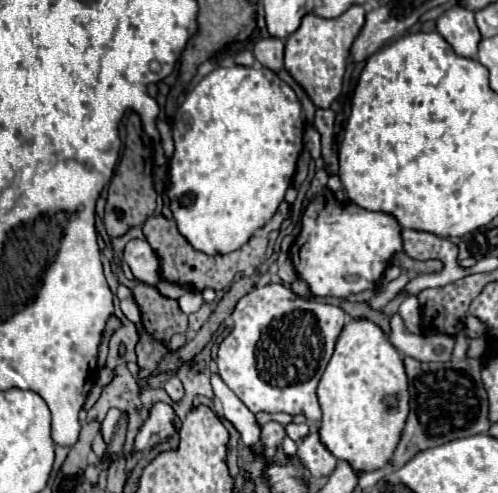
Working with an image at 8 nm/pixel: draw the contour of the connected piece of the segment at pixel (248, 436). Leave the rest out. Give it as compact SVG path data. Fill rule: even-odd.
M212 375L212 389L214 389L214 395L218 397L218 401L222 401L224 417L240 433L242 445L254 449L258 445L260 433L262 433L262 425L258 423L256 415L234 395L232 389L226 387L226 383L220 379L220 375Z

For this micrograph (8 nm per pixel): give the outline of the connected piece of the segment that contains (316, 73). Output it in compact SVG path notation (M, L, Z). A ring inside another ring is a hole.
M352 5L346 13L336 19L304 17L300 29L286 39L284 67L294 77L294 81L308 93L312 103L320 109L330 109L342 91L342 79L346 73L346 63L350 57L350 47L364 27L364 9Z

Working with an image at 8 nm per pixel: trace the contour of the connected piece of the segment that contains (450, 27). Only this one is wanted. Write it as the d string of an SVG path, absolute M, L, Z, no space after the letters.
M454 5L438 19L438 33L452 45L452 49L462 57L476 57L482 35L474 23L474 13L460 5Z

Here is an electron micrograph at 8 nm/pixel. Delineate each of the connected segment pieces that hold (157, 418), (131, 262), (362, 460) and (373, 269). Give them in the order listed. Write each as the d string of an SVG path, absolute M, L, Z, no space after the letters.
M156 403L148 421L140 427L138 435L136 435L136 443L134 449L136 451L148 451L154 445L162 443L166 437L170 437L174 433L174 411L170 405L166 403Z
M146 240L128 242L124 248L123 261L138 281L151 286L156 286L160 281L158 258Z
M366 319L350 321L344 325L336 341L334 355L318 383L318 403L322 407L322 423L318 429L320 441L336 459L348 461L348 465L358 475L366 471L382 469L390 463L400 443L400 437L402 437L402 431L410 413L410 393L408 393L408 377L404 371L402 355L386 339L386 335L382 333L378 325Z
M324 191L318 197L314 197L312 203L308 205L308 209L304 211L302 233L296 237L296 241L290 249L290 259L298 271L298 277L308 283L310 293L314 293L318 297L348 299L362 291L376 289L392 255L398 253L400 249L402 249L400 225L396 223L396 219L392 215L366 211L350 201L336 201L328 191Z

